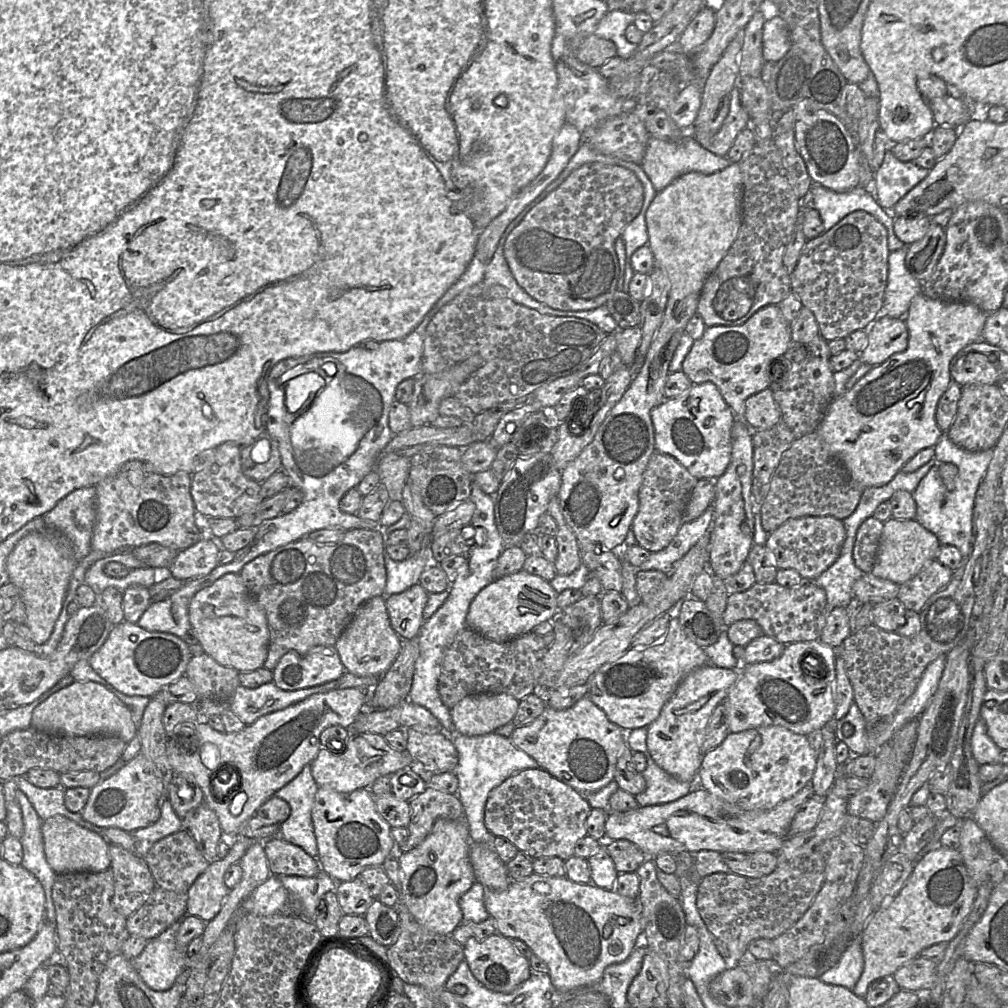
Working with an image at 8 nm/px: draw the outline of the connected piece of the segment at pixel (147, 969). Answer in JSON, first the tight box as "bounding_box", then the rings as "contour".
{"bounding_box":[131,921,188,991],"contour":[[[180,921],[175,922],[158,937],[149,940],[144,951],[131,959],[144,983],[154,991],[170,989],[176,978],[188,966],[188,958],[177,945]]]}

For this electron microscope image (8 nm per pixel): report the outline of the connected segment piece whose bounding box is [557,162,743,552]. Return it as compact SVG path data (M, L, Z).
M738 162L713 174L689 172L676 178L663 190L656 193L646 213L647 245L652 251L655 267L663 270L669 280L669 293L661 323L651 341L644 362L628 389L610 410L599 427L593 441L561 471L561 486L558 492L563 517L576 539L599 543L612 552L622 551L628 531L639 508L639 492L643 474L655 449L654 428L651 410L666 398L664 385L668 367L684 329L696 313L700 290L711 272L715 270L737 237L742 219L743 181Z

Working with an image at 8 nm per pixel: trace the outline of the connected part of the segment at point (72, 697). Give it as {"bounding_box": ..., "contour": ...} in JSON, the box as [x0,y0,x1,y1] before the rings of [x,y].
{"bounding_box":[31,680,138,743],"contour":[[[76,680],[49,696],[33,710],[31,727],[58,735],[112,735],[125,743],[137,735],[138,729],[126,705],[103,685],[93,681]]]}

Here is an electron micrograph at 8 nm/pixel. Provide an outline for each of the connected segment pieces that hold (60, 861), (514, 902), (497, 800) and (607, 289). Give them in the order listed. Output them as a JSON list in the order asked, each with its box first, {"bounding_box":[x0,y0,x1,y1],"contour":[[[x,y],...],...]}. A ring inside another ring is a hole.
[{"bounding_box":[41,815,110,874],"contour":[[[61,815],[42,821],[41,832],[46,860],[56,874],[102,872],[110,868],[109,842],[97,832]]]},{"bounding_box":[484,873,644,992],"contour":[[[532,873],[522,880],[511,881],[505,891],[485,890],[484,904],[495,922],[497,933],[510,940],[519,939],[529,946],[534,955],[547,965],[551,982],[560,992],[600,980],[606,967],[625,961],[642,941],[644,917],[638,897],[625,897],[593,884],[578,884],[564,876],[552,877]],[[618,918],[626,918],[627,923],[620,925]]]},{"bounding_box":[484,768,592,861],"contour":[[[542,768],[519,771],[494,788],[487,799],[484,823],[493,836],[509,840],[518,851],[531,859],[558,857],[563,861],[574,856],[576,843],[587,835],[586,819],[592,808],[585,796]]]},{"bounding_box":[504,163,643,311],"contour":[[[587,163],[575,169],[559,187],[531,208],[511,231],[504,244],[504,256],[518,285],[533,299],[563,311],[592,310],[604,305],[617,290],[619,262],[615,240],[639,214],[643,186],[627,168]]]}]

